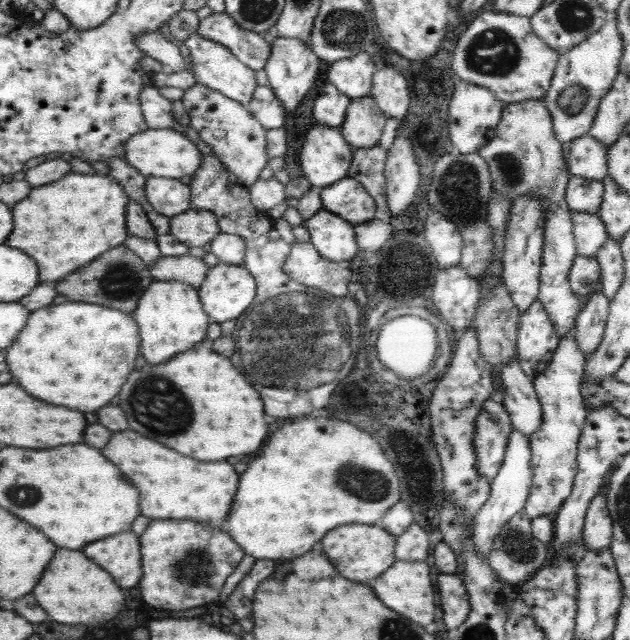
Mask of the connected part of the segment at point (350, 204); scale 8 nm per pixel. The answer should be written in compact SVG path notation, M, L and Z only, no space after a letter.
M344 177L333 185L321 189L322 207L335 213L351 224L374 219L376 204L356 179Z

